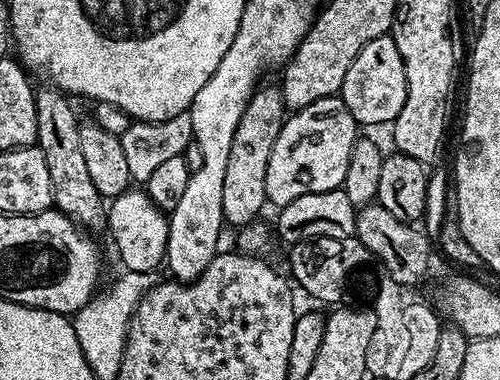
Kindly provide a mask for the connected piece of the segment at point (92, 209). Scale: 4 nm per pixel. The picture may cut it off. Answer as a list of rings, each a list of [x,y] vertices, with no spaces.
[[[43,83],[35,89],[37,107],[37,144],[45,155],[45,164],[49,166],[49,180],[53,183],[53,205],[60,213],[70,217],[84,230],[103,229],[105,225],[105,199],[93,187],[93,178],[85,167],[85,158],[81,155],[81,135],[79,127],[81,117],[75,114],[72,98],[62,89]]]

